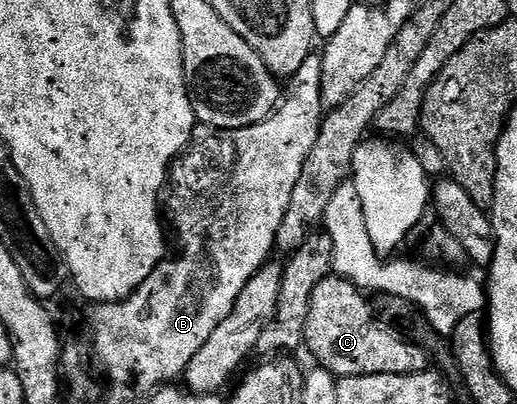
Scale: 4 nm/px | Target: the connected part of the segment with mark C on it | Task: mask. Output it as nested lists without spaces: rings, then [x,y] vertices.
[[[331,274],[315,286],[311,306],[307,310],[304,347],[316,363],[334,376],[366,376],[367,374],[419,374],[430,371],[430,353],[417,344],[401,348],[402,341],[380,323],[362,289],[344,276]]]

